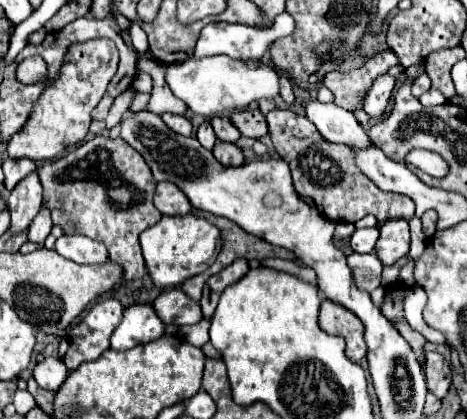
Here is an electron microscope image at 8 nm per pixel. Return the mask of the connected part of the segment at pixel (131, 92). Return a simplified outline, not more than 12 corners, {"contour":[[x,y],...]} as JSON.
{"contour":[[124,90],[115,98],[105,120],[107,129],[121,122],[136,90]]}

